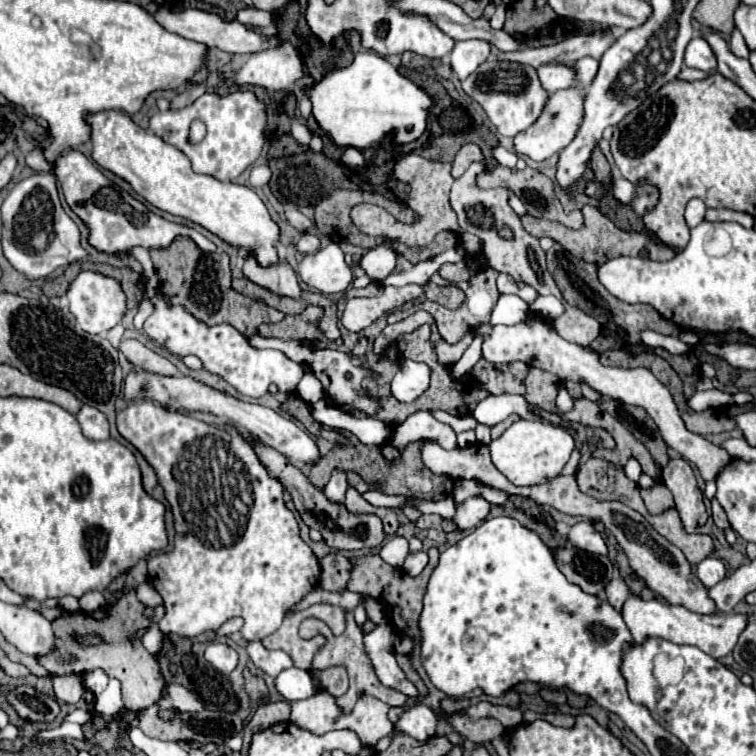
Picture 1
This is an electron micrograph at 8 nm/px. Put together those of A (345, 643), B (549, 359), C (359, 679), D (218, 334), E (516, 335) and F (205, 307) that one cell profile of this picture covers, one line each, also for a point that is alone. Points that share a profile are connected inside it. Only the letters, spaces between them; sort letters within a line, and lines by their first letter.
A C
B E
D
F

